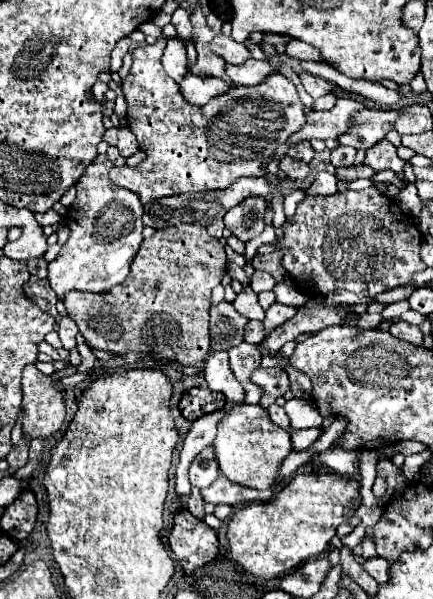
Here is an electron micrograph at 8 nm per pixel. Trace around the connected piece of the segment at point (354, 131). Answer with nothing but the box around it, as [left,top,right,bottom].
[336,109,402,149]

